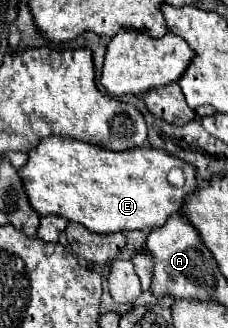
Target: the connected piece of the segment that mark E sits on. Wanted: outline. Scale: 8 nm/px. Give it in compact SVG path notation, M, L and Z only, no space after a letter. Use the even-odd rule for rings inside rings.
M49 136L45 140L41 140L35 148L31 148L27 152L27 162L19 170L19 174L21 174L21 182L23 182L25 194L29 198L29 204L39 216L57 214L69 222L83 224L97 234L159 228L159 226L163 226L163 222L169 216L173 216L181 210L185 196L189 192L197 190L195 168L163 150L155 150L151 146L139 146L139 148L127 150L127 152L113 152L113 150L97 148L93 144L85 144L85 142L73 140L73 138L57 138L57 136ZM173 168L183 170L183 174L185 174L183 186L173 186L167 180L167 174Z

